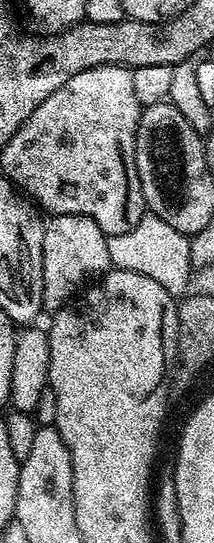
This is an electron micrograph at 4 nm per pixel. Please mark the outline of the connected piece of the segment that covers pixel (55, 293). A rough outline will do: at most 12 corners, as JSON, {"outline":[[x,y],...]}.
{"outline":[[52,215],[42,237],[43,306],[59,311],[113,266],[85,215]]}

